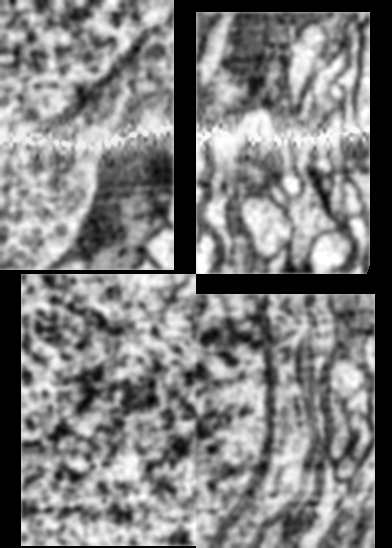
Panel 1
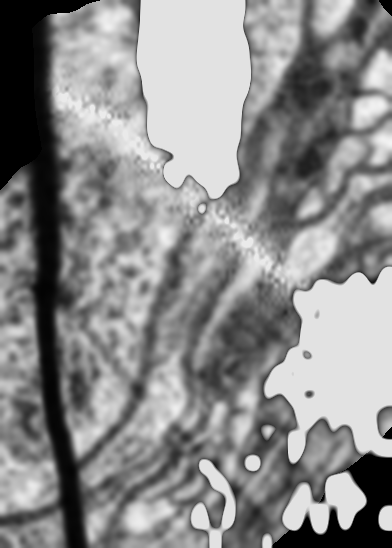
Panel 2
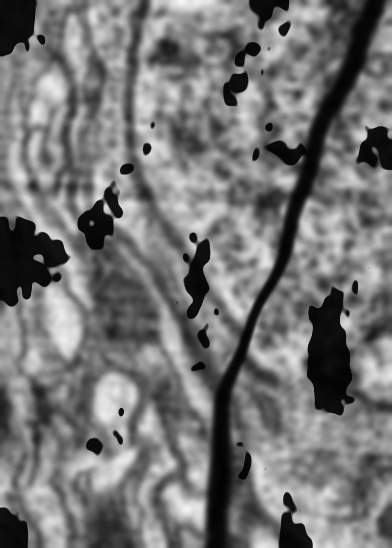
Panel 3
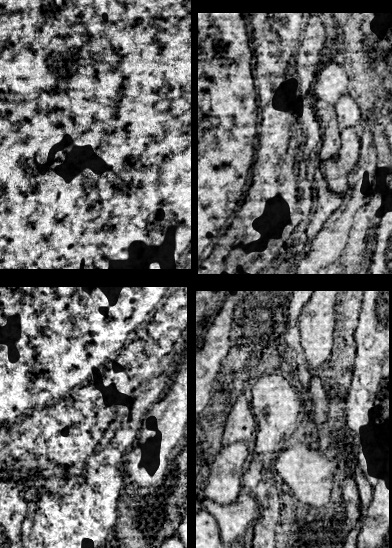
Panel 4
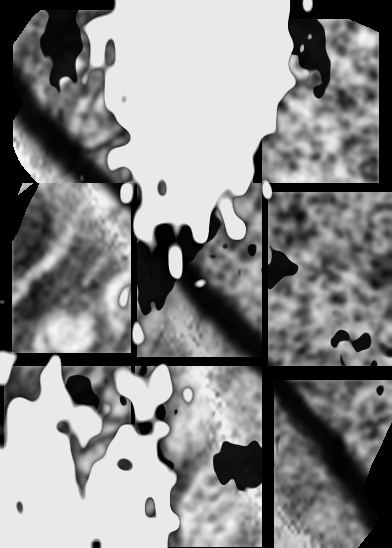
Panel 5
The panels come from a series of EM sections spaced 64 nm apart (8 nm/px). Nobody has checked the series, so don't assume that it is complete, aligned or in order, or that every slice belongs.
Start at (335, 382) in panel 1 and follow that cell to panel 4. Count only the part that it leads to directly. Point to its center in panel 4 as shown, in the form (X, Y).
(331, 83)

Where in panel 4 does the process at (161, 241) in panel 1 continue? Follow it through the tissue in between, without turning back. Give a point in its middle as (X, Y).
(200, 535)

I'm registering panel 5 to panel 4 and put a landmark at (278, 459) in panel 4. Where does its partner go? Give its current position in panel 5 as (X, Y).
(93, 341)

